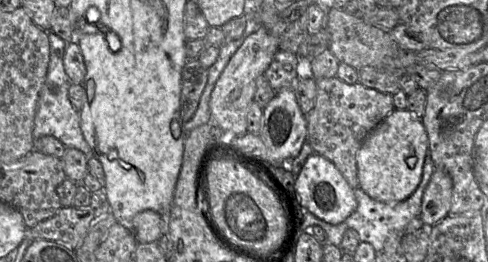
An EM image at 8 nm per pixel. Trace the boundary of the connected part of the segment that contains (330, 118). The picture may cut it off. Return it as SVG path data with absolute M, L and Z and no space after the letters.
M337 76L315 80L317 97L314 108L306 114L307 141L314 153L319 154L339 169L352 188L359 188L357 153L368 134L394 110L392 94L369 88L360 82L348 84Z

